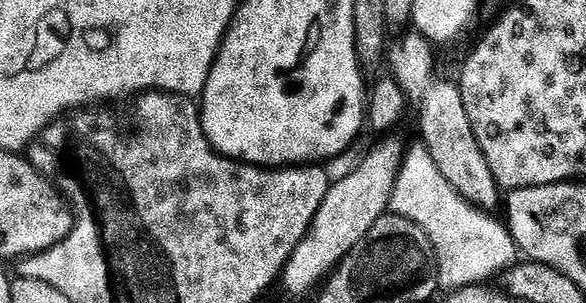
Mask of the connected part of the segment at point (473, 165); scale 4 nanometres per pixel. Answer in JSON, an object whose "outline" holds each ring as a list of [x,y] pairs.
{"outline":[[[416,30],[390,43],[387,48],[387,68],[393,71],[392,79],[405,91],[410,101],[417,100],[417,116],[421,119],[421,136],[426,150],[435,158],[439,174],[463,199],[482,210],[492,209],[499,189],[497,179],[491,174],[487,160],[479,150],[467,110],[463,106],[460,87],[449,80],[437,77],[437,60],[433,57],[434,45]]]}

